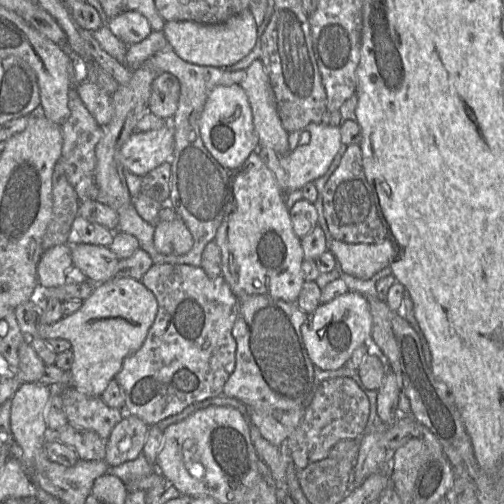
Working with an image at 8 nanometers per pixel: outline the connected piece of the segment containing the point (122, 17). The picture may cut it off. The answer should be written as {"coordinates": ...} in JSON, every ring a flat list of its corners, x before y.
{"coordinates":[[126,11,108,20,111,32,127,45,146,39,152,32,148,19,137,11]]}

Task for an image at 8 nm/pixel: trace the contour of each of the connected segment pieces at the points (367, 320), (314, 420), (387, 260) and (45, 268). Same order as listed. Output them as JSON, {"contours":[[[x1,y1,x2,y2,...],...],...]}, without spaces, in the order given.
{"contours":[[[355,291,320,304,300,328,309,359,322,370,336,370,345,366,354,350,363,344,370,344,372,315,367,298]],[[352,378,324,380,316,387,299,425,286,440,296,468,303,469,327,458,332,447,340,440,359,439,366,430,369,413,369,399]],[[388,238,374,244,350,244,333,239,328,246,328,251,334,255,344,273,362,280,370,279,377,272,389,267,394,260,394,247]],[[57,245,44,251,37,268,39,290,66,284,67,273,72,267,70,245]]]}

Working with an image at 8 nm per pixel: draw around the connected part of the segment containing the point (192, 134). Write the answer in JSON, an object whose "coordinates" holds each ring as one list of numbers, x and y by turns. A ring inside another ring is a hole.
{"coordinates":[[167,48,148,58,144,64,154,73,170,73,180,82,181,95,173,119,175,148,171,163,170,204,189,229,192,248,183,255,164,255,154,246,156,225,143,220,133,203,122,206,117,212,117,231,130,234,138,239,140,249,146,251,154,264,201,265,205,246,214,240,216,232,225,216,228,202,228,183,231,169,224,168,206,149,200,136,200,119,206,100,211,91,219,85,240,84,246,70,229,71,224,68,200,66,182,60,173,49]]}

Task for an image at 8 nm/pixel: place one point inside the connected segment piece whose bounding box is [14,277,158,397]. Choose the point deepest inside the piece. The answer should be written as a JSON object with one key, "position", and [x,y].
{"position":[112,324]}

